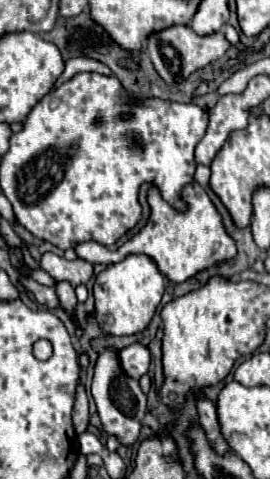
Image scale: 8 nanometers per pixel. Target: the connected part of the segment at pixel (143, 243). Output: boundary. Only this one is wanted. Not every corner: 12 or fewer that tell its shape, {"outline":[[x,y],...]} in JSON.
{"outline":[[198,183],[182,191],[184,213],[150,189],[150,219],[110,251],[74,251],[90,263],[148,255],[184,283],[236,255],[234,239]]}

